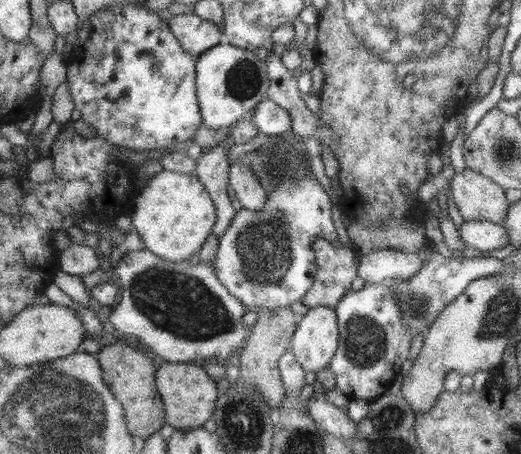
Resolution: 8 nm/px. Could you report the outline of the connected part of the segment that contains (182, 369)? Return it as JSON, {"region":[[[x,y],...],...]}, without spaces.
{"region":[[[166,361],[158,368],[156,385],[164,400],[166,422],[175,430],[198,429],[213,418],[221,391],[201,365]]]}

